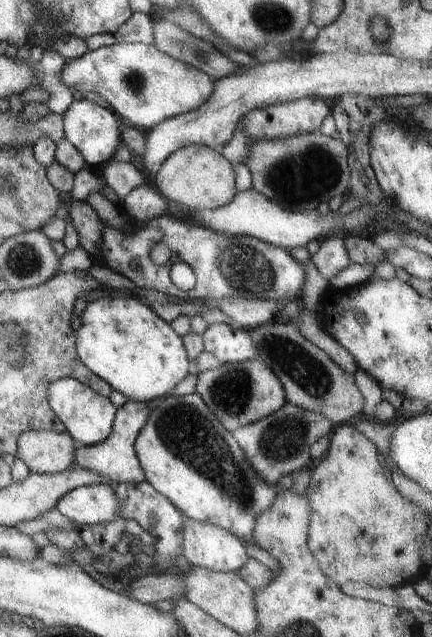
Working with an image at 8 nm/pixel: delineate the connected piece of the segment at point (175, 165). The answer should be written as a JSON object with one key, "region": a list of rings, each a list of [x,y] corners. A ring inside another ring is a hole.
{"region":[[[187,144],[170,153],[155,169],[155,185],[159,193],[166,201],[175,201],[183,209],[200,210],[215,209],[227,205],[236,194],[234,183],[234,169],[232,165],[221,155],[219,150],[207,147],[203,144]]]}

